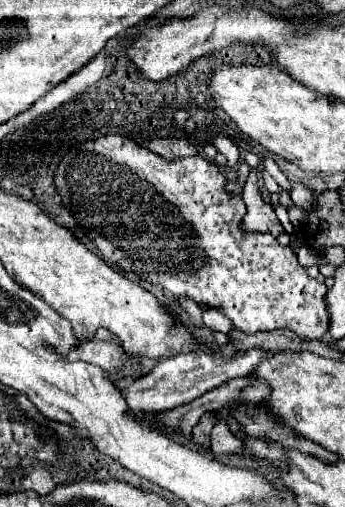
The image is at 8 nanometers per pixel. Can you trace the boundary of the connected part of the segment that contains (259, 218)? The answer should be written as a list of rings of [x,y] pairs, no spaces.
[[[251,168],[247,178],[247,190],[243,190],[243,200],[247,204],[247,214],[243,218],[241,228],[245,232],[269,232],[273,236],[279,236],[285,232],[281,222],[277,220],[273,206],[267,204],[257,186],[257,168]]]

